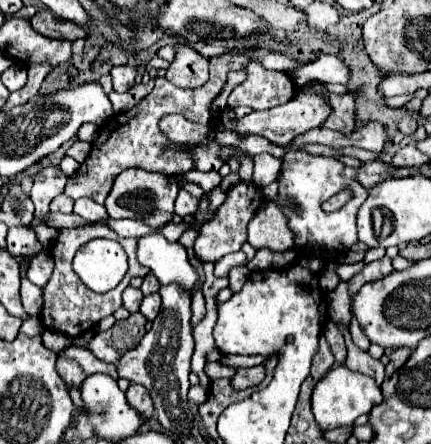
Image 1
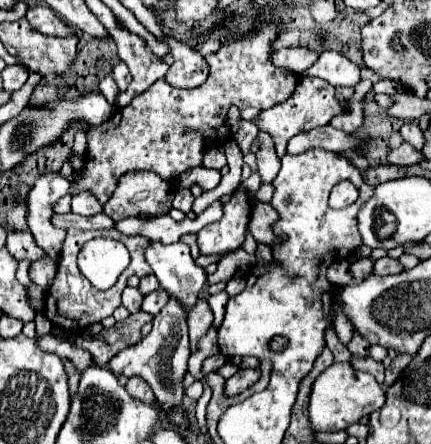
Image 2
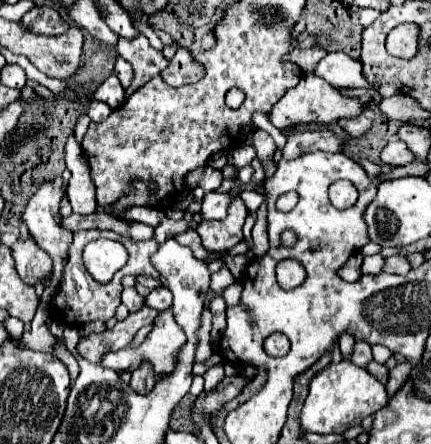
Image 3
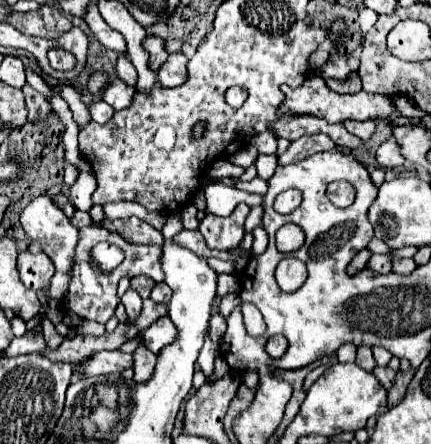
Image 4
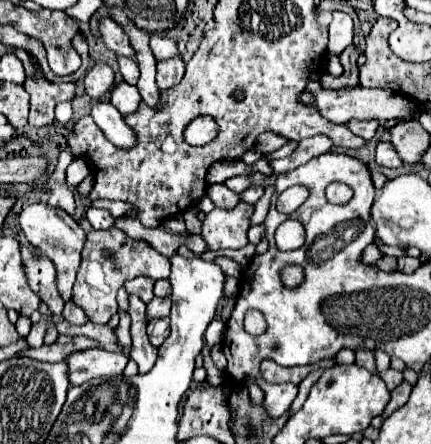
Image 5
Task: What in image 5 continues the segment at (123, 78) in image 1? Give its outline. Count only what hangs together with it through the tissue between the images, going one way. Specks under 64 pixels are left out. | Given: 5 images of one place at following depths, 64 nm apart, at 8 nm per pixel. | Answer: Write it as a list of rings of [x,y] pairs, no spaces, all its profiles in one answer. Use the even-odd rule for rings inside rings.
[[[118,56],[118,66],[120,66],[120,74],[128,84],[136,84],[138,82],[138,74],[140,70],[134,64],[134,58],[126,58],[126,56]]]

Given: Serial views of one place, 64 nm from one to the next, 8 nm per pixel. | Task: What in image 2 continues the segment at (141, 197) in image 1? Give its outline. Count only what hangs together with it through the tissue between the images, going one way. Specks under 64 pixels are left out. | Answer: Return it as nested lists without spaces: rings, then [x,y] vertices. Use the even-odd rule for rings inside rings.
[[[128,172],[118,180],[110,200],[104,204],[104,214],[114,222],[134,216],[158,218],[170,212],[174,200],[174,186],[154,172]]]

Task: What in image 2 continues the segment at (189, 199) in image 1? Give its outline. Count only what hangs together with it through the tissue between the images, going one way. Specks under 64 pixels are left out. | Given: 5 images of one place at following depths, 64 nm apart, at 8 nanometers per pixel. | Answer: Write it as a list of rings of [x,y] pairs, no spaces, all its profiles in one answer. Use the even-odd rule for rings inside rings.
[[[190,190],[176,192],[176,196],[174,196],[174,208],[178,208],[184,214],[188,214],[192,210],[192,202],[194,202],[194,196]]]

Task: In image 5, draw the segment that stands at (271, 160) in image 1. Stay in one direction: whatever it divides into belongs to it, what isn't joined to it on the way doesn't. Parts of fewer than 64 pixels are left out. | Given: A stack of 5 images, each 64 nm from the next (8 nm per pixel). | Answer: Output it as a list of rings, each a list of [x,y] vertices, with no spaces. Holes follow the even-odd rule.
[[[264,132],[256,138],[256,148],[262,152],[262,154],[270,154],[274,150],[278,150],[286,140],[282,136],[276,136],[272,132]]]

